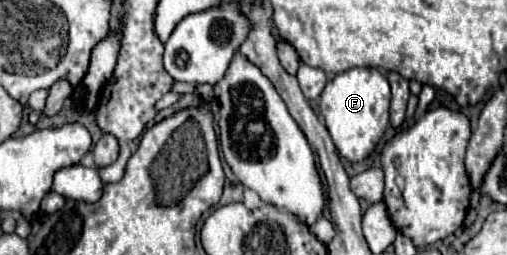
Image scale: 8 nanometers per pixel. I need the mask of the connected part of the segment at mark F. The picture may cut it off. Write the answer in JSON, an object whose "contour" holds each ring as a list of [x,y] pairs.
{"contour":[[[353,67],[327,81],[321,93],[319,107],[321,115],[325,117],[329,135],[343,159],[359,163],[375,151],[377,143],[381,141],[389,125],[389,101],[391,101],[389,81],[377,69]]]}

